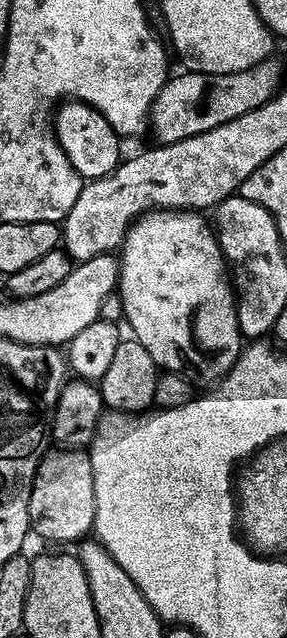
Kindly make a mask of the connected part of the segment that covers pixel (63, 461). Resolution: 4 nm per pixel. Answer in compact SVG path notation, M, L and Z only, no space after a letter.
M51 448L40 457L29 500L29 520L31 530L47 542L75 544L92 533L95 525L93 464L86 449Z

